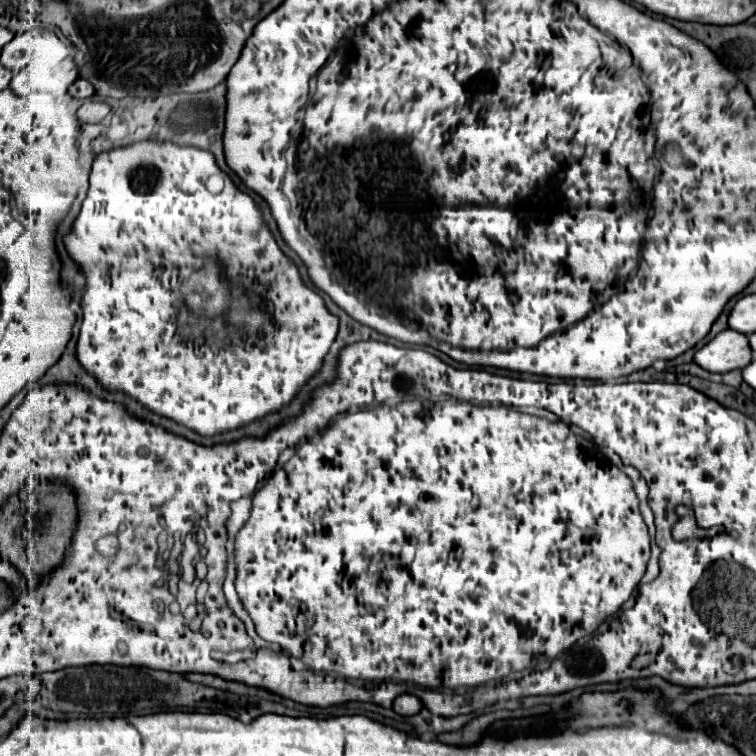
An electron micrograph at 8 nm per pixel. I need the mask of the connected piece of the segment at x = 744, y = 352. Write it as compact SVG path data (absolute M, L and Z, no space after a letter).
M731 328L719 332L711 342L699 348L693 360L709 372L729 372L745 368L751 362L751 348L745 334Z

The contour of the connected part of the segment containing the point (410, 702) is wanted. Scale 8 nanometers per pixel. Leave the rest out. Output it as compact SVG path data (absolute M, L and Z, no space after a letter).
M401 694L395 698L393 702L393 710L401 716L411 716L411 714L417 714L421 710L421 700L413 694Z

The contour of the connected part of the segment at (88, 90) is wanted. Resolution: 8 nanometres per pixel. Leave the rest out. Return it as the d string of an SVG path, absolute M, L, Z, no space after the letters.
M79 78L71 88L69 88L69 94L71 96L75 96L75 98L91 98L93 94L95 94L95 88L93 88L93 84L89 82L89 80L85 80L85 78Z

